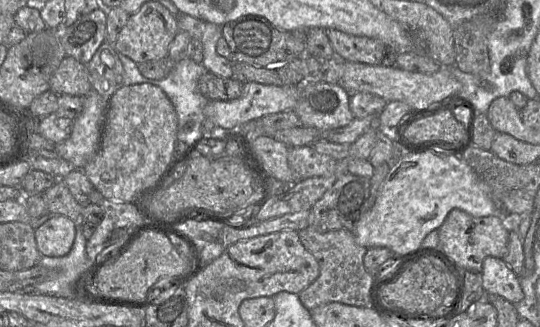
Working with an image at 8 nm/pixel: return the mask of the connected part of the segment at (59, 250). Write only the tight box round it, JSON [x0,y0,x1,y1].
[35,214,76,256]

